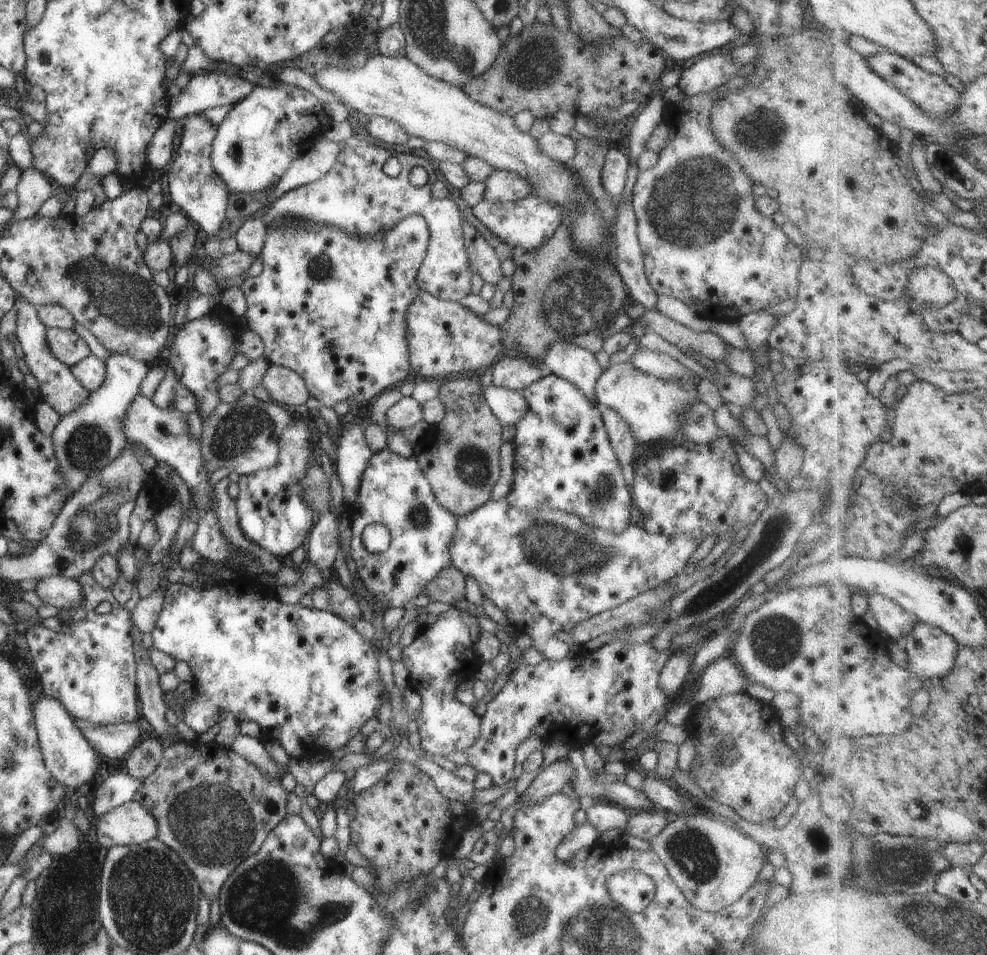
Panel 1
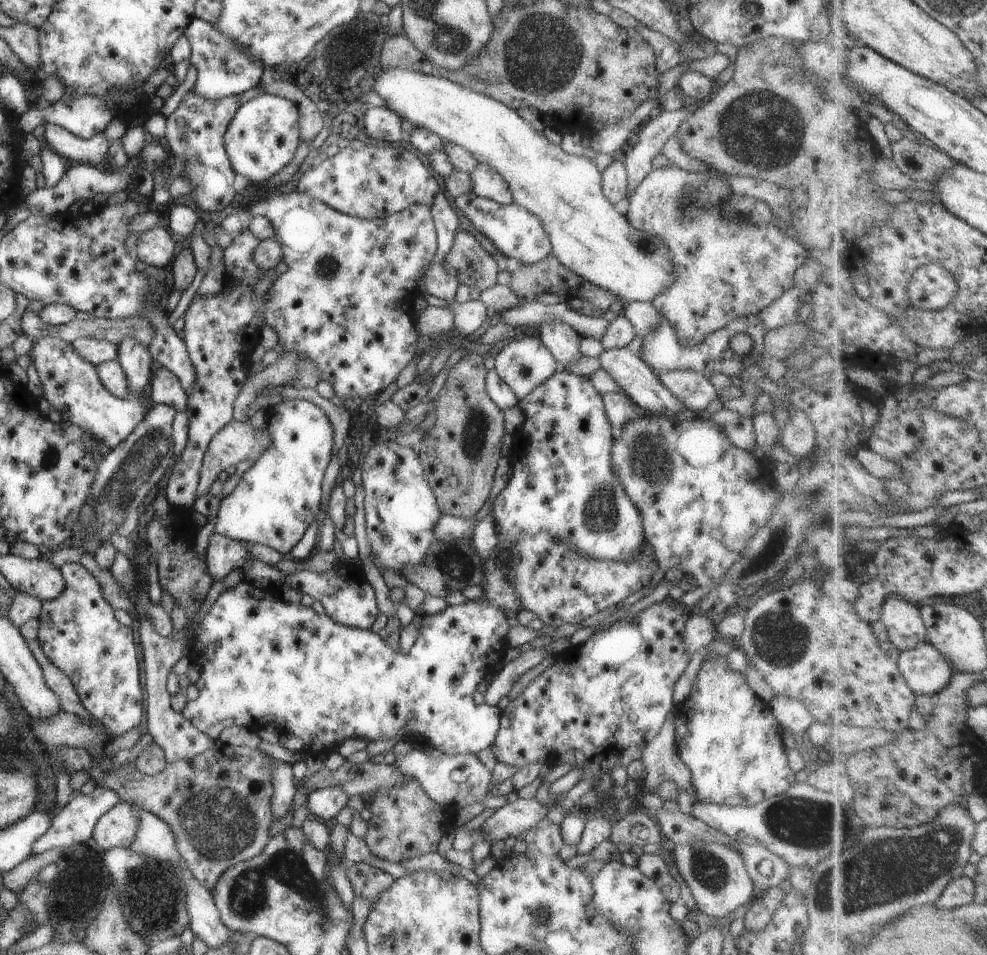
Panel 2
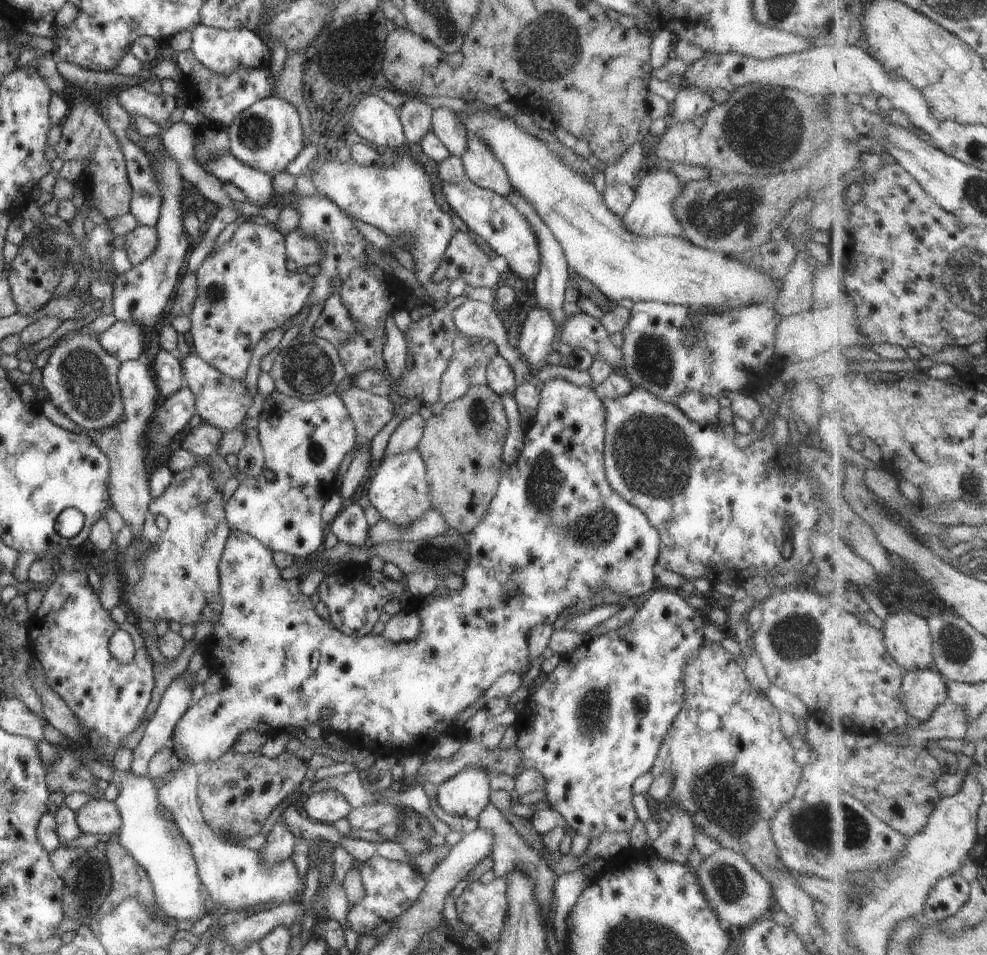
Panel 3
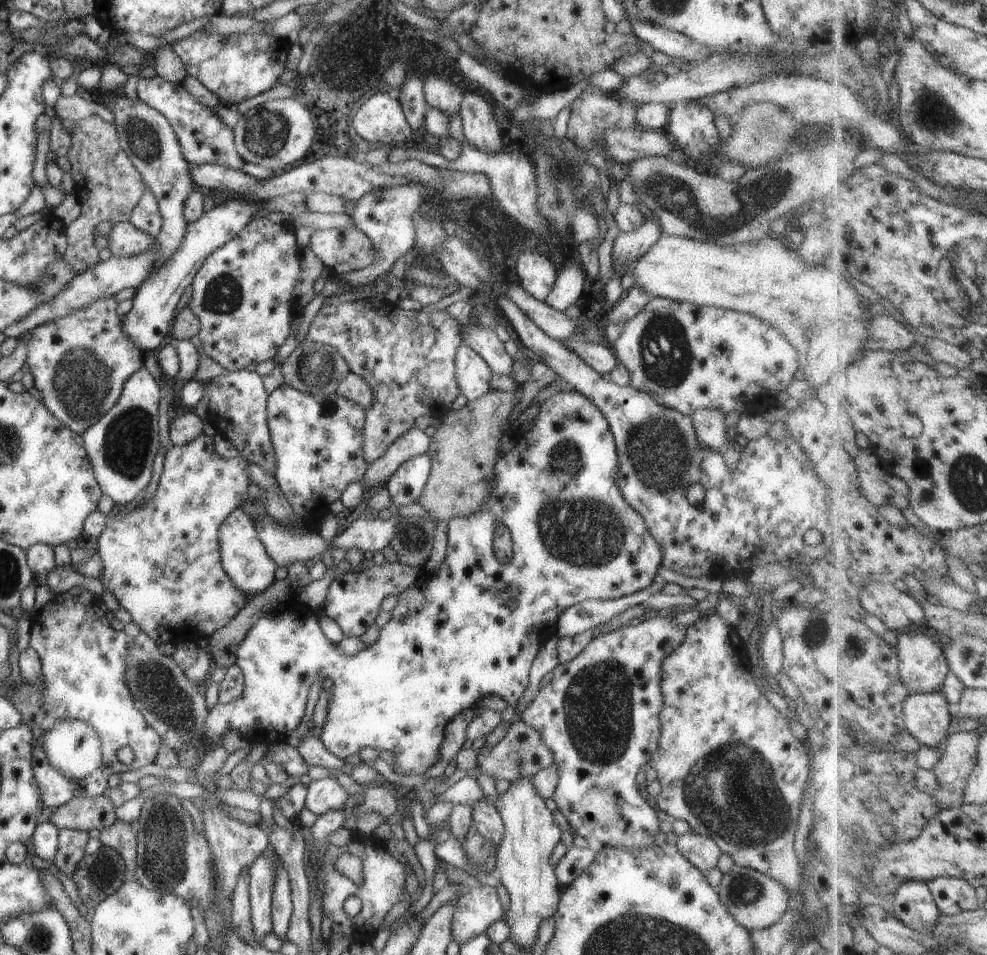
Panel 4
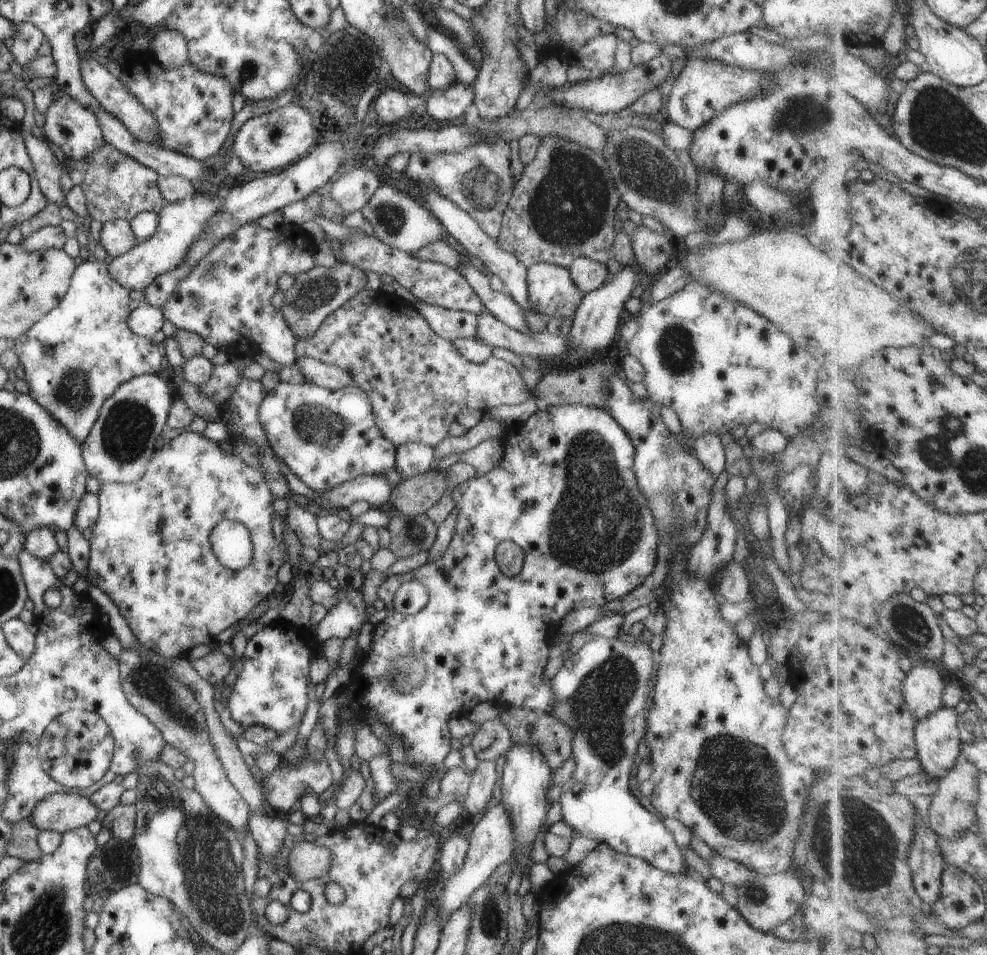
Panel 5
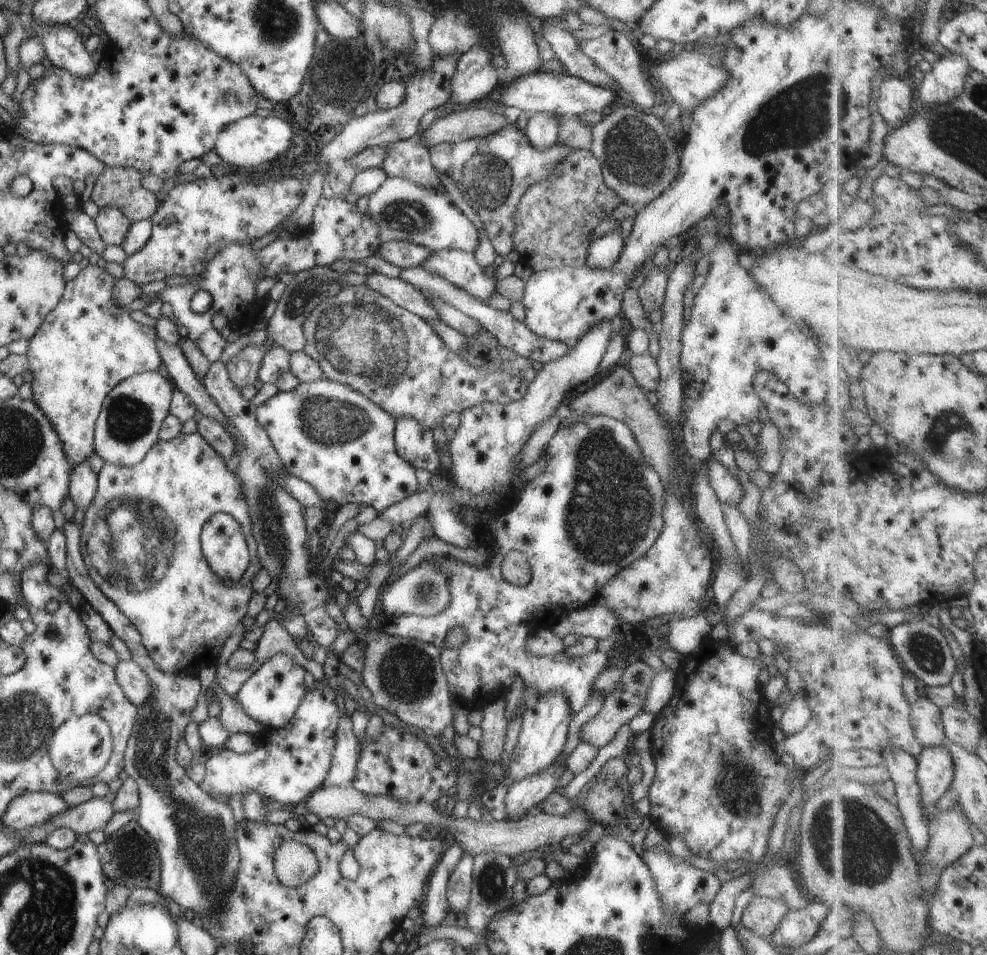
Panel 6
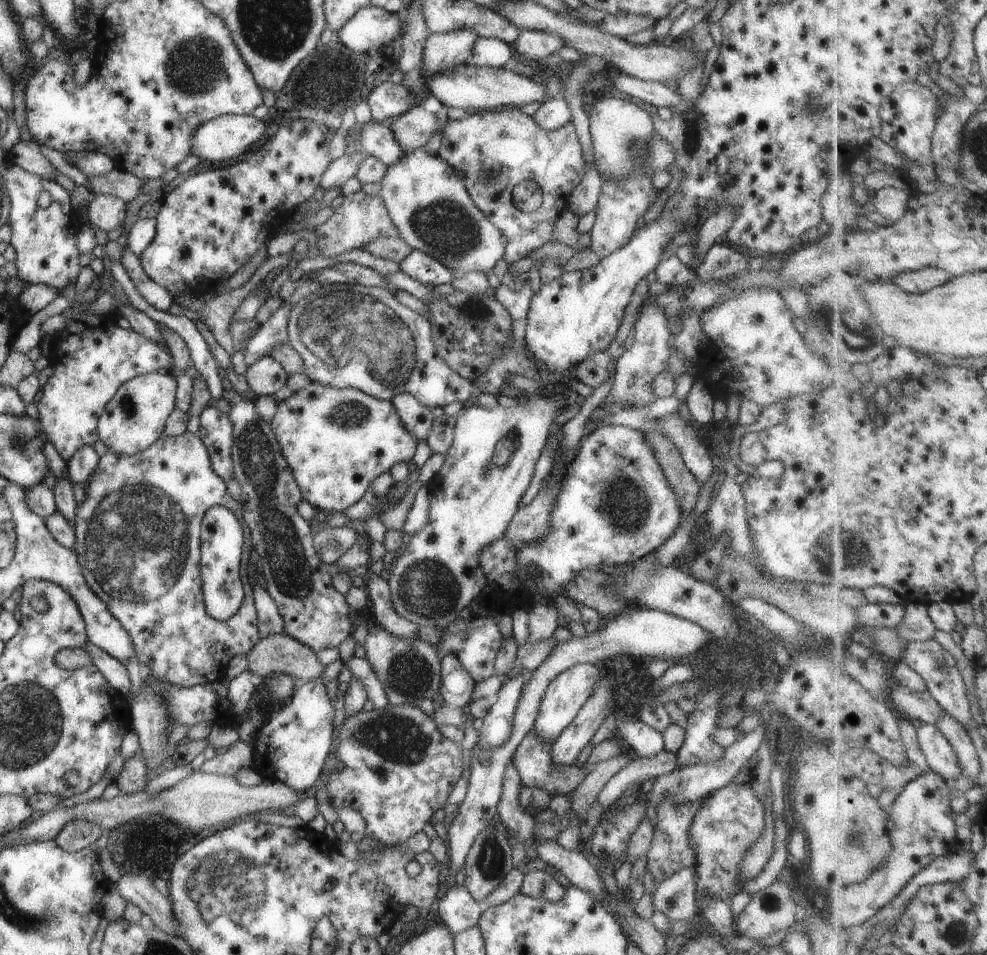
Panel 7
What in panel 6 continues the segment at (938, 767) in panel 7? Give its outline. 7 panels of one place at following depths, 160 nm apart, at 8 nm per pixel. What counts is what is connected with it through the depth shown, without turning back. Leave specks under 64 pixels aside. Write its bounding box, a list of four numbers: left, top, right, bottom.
[911,692,949,748]

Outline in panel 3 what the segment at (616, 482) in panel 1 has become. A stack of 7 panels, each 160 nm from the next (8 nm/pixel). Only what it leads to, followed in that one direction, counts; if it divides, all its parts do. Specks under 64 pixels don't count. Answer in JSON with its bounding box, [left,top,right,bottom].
[168,378,660,764]

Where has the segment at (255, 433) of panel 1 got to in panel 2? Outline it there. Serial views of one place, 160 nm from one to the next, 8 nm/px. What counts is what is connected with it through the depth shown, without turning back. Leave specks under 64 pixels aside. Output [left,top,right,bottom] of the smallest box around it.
[195,417,270,496]

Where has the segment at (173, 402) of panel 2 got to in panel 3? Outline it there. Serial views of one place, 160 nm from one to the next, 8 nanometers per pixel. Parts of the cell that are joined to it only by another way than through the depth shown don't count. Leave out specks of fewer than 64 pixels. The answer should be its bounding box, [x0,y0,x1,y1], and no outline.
[153,349,185,398]

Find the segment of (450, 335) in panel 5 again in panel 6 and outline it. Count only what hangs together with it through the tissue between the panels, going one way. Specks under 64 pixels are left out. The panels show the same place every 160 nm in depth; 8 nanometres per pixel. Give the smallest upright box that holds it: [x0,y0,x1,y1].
[364,273,439,320]

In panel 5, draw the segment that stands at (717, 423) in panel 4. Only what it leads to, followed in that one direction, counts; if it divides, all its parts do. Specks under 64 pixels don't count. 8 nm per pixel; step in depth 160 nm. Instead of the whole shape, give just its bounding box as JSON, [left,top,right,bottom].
[691,433,724,478]

